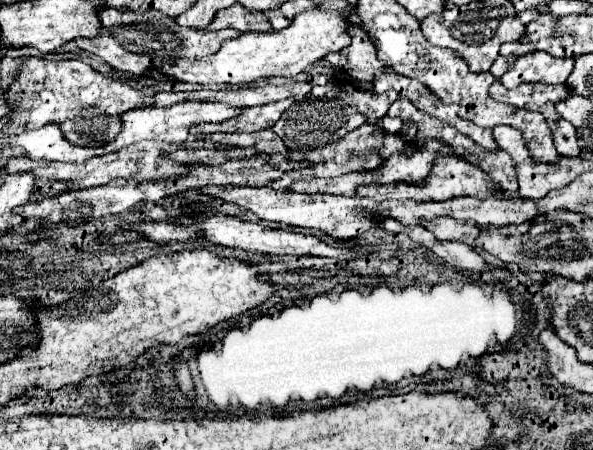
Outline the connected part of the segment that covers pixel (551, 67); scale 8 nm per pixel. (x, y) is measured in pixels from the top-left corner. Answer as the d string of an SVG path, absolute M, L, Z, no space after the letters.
M531 52L515 60L513 68L501 76L501 84L505 88L517 88L521 82L563 84L571 70L571 58L555 58L545 52Z

